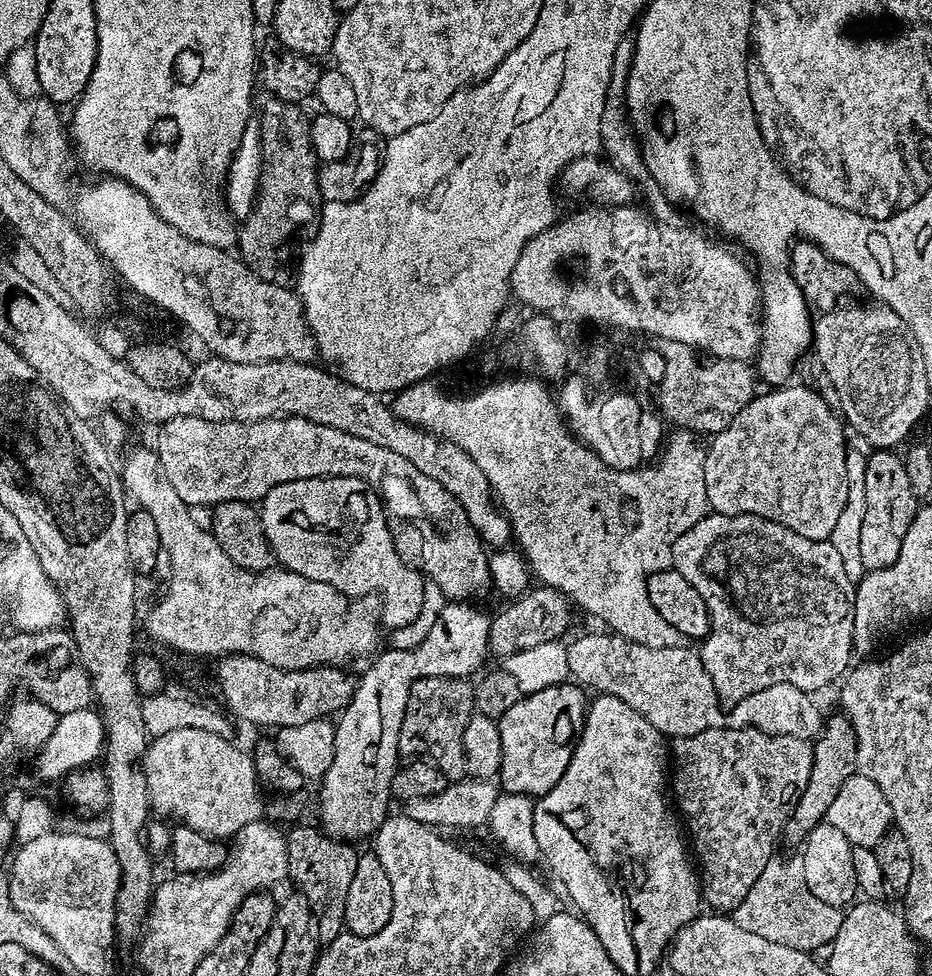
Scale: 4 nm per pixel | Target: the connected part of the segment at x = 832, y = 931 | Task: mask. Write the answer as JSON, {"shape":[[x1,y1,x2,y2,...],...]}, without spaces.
{"shape":[[777,856,770,860,732,920,749,931,771,937,773,941,785,941,807,952,816,952,820,950,820,944,816,940,821,940,828,946,843,931,846,922,843,914,839,907,828,905,809,893,801,862]]}

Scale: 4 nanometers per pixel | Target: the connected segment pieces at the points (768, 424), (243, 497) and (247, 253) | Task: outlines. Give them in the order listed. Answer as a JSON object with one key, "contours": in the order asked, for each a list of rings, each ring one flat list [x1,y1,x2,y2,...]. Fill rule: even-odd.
{"contours":[[[776,386,768,390,765,396,763,394,753,396,745,408,738,410,738,418,734,418,734,422,730,422,730,426,726,426,726,430,717,432,711,437,712,445,710,443,707,445,706,462,704,463,706,487,710,489,710,494,714,498,719,511,745,512,746,510,758,510,759,512,769,512,774,516,780,516,782,519,805,528,807,532,818,538,834,540,843,535,841,532,852,512,856,490,854,485,848,484,848,448,844,445,844,424,836,417,835,410,814,389,792,387]],[[275,416,258,422,206,422,202,418,174,418,159,425,154,451,160,459,160,468,166,474,166,482,184,497,185,501,230,501,255,505,274,486,282,486,295,480,322,480,343,478,365,485,379,485,387,476,393,476,409,485,415,485,422,474,402,454,374,446,366,438,354,438,342,430,322,426,297,416]],[[275,98,265,99,264,113,258,116,260,121,260,137,262,138,262,174,260,189,256,195,256,204,251,214,245,218,238,228,239,259,247,264,248,269,260,280,272,278,272,258,262,258,262,254,270,254,274,242,280,234,284,212,288,206,288,190,286,190,286,172,292,174,292,186,300,194,308,194,312,184,318,184,316,174,318,161,310,142,310,120,304,117,300,104,288,104]]]}

